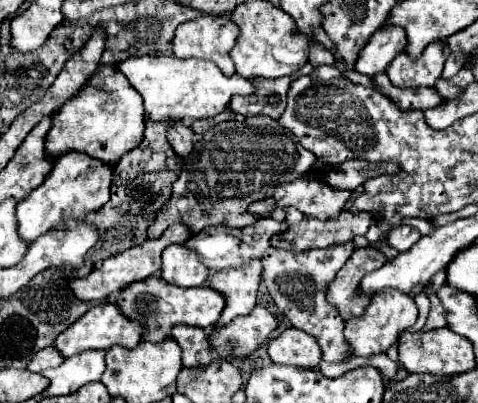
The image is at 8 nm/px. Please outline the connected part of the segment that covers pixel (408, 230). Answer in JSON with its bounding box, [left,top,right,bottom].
[387,225,421,251]

